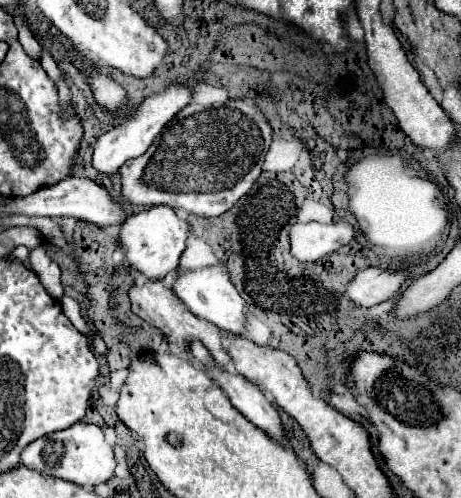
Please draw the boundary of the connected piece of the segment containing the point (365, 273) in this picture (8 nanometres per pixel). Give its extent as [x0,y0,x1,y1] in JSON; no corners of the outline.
[345,268,407,308]

